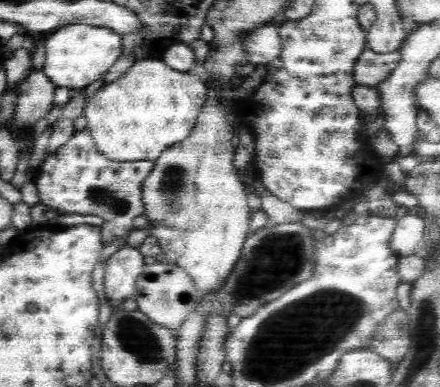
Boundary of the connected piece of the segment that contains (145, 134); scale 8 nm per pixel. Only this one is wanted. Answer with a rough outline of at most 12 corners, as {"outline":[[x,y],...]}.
{"outline":[[134,63],[85,101],[96,147],[156,161],[188,138],[198,76]]}

